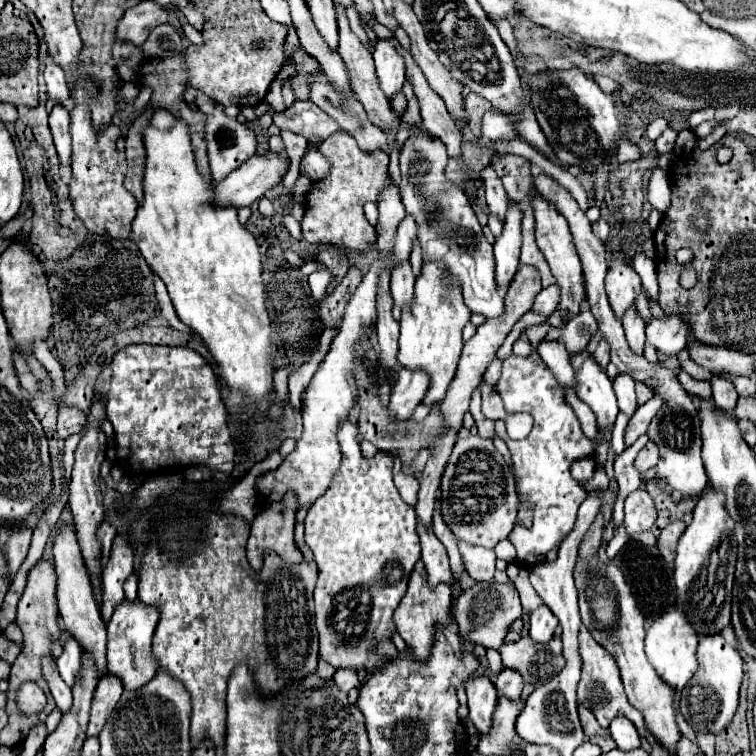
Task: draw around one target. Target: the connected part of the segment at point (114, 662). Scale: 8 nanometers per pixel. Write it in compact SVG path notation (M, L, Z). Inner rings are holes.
M124 599L124 603L116 605L116 611L108 621L108 673L120 677L124 681L124 689L128 691L146 685L158 671L156 659L152 659L152 635L158 619L160 611L154 607L144 607L138 599Z

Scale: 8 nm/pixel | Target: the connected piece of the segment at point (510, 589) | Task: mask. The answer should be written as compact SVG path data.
M478 583L470 589L466 589L458 601L456 601L456 623L458 623L458 631L460 637L470 639L476 645L482 645L486 649L498 649L504 643L504 637L510 629L510 625L522 615L522 605L520 605L520 597L518 591L514 587L514 583Z

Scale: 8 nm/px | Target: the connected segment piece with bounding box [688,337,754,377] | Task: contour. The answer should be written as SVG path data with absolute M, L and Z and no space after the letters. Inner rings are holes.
M688 339L688 353L700 365L712 371L714 375L752 375L754 365L752 357L740 351L732 351L726 347L704 347L704 343L696 343L696 339Z

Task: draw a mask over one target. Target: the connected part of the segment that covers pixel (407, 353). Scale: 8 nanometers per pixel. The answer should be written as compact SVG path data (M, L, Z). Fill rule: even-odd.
M424 263L420 275L416 277L414 301L412 307L402 311L400 319L400 349L398 363L410 371L426 371L430 375L430 389L422 403L436 405L444 399L450 381L454 379L458 359L462 353L462 329L470 321L472 311L468 311L460 287L444 287L444 271L440 271L440 263Z

